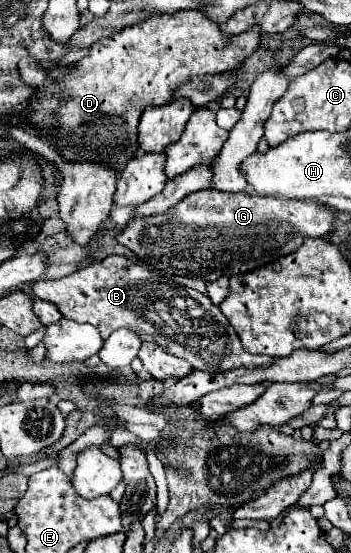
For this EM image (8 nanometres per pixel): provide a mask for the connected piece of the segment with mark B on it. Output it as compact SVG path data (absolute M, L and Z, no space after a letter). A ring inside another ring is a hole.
M106 256L70 276L34 282L30 290L36 298L56 304L64 318L96 326L102 340L118 328L128 328L136 332L142 342L158 344L170 354L186 360L194 370L266 368L276 362L272 356L252 356L246 352L226 316L206 294L194 288L182 288L164 272L148 270L126 256Z

